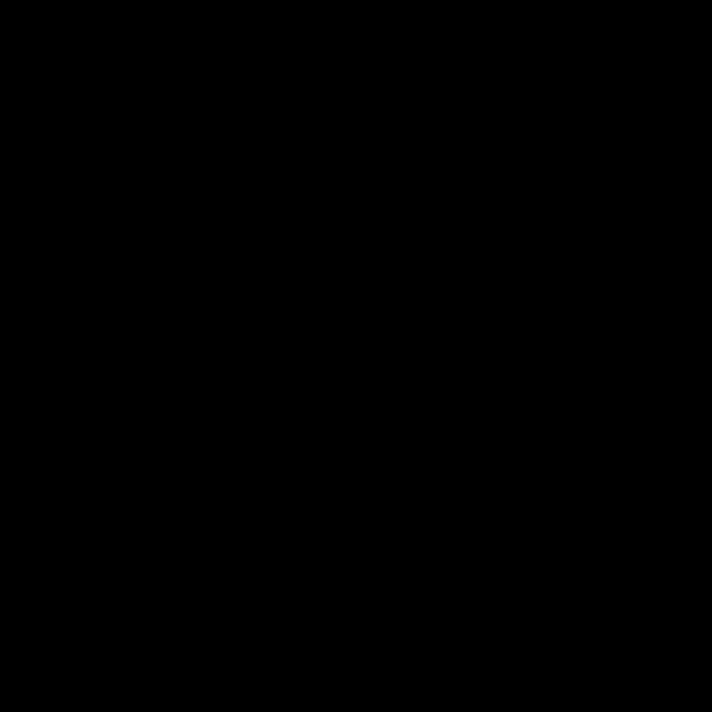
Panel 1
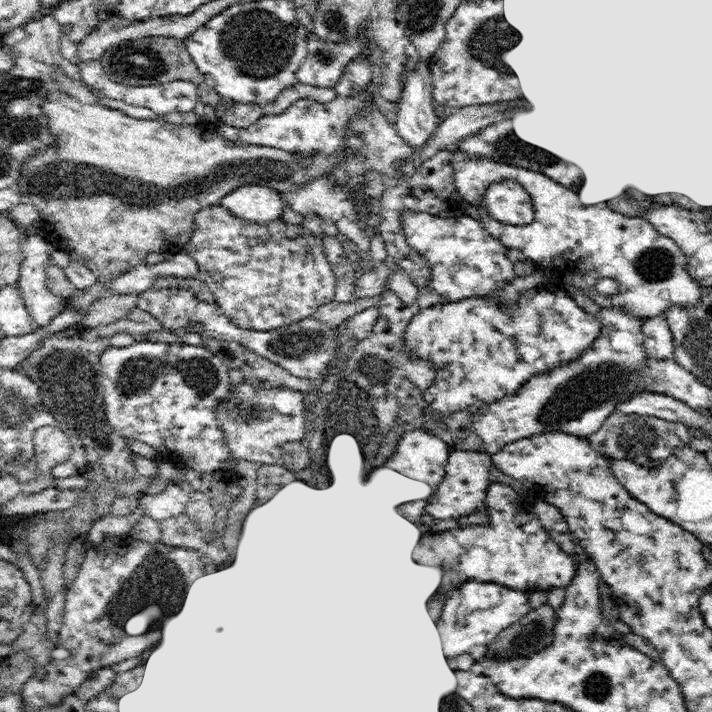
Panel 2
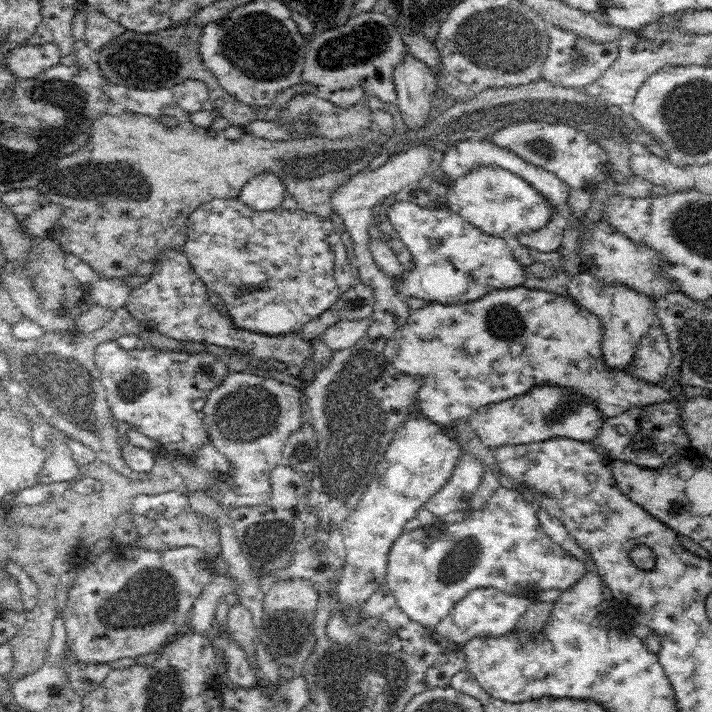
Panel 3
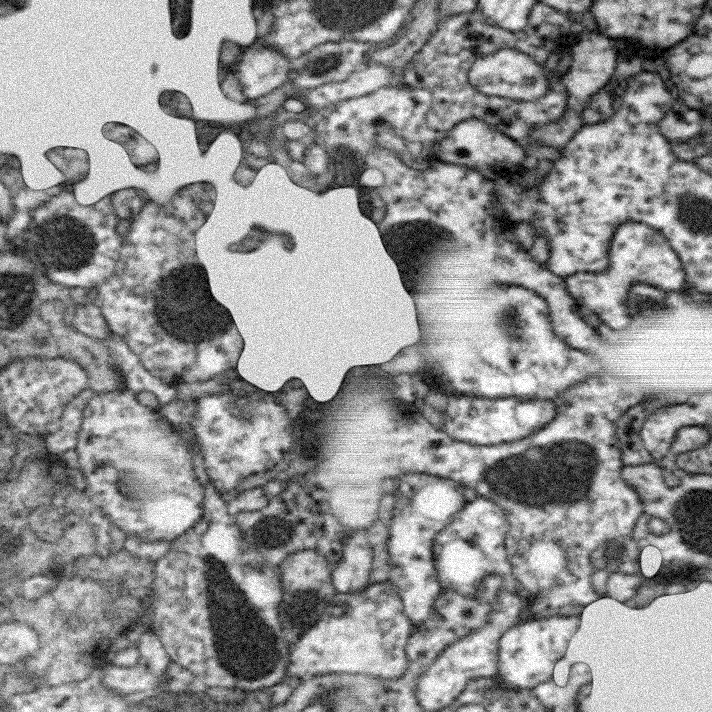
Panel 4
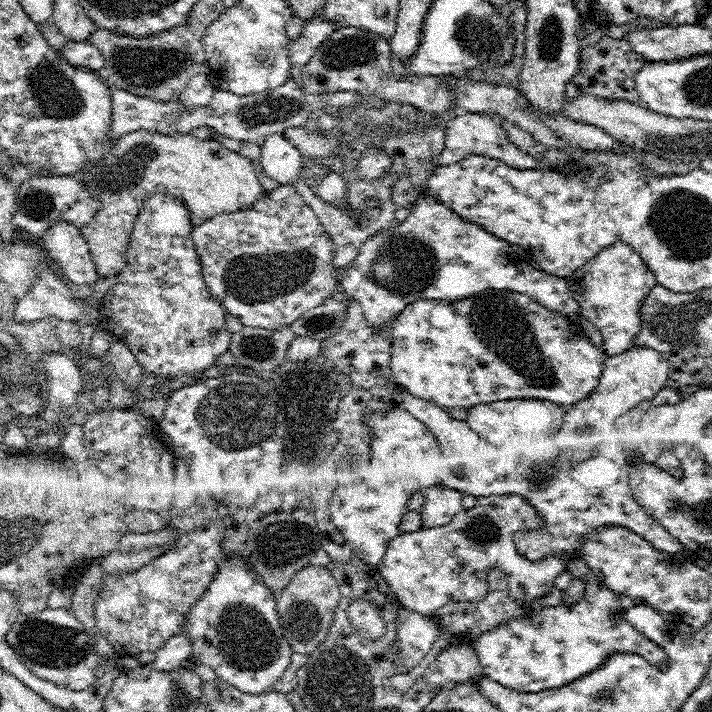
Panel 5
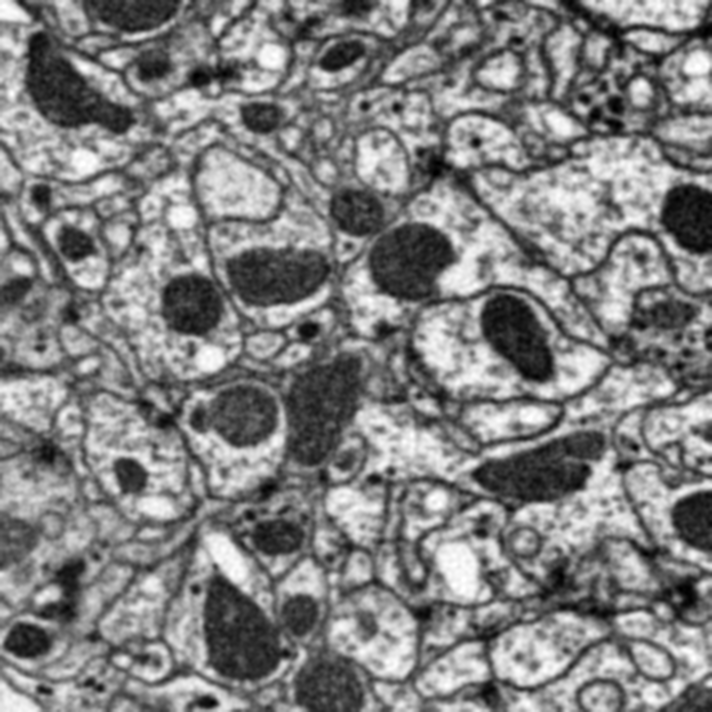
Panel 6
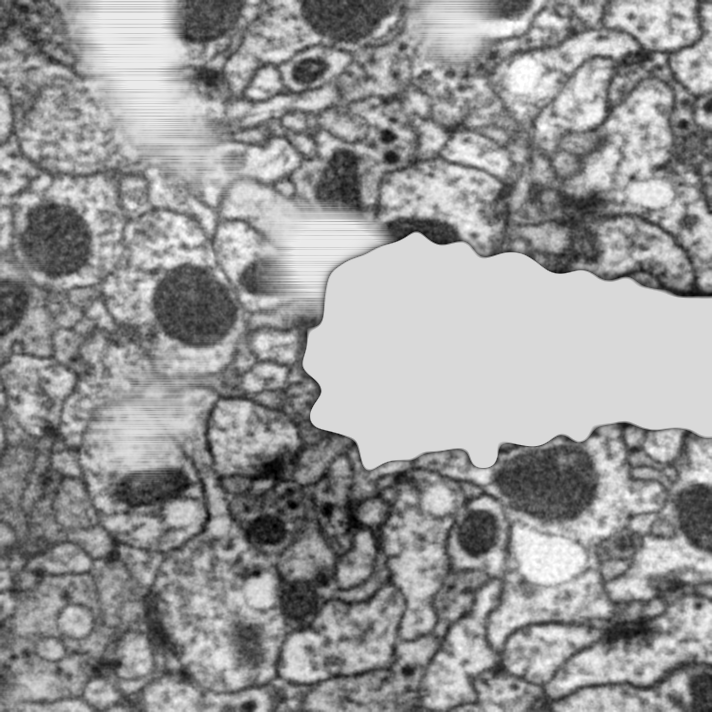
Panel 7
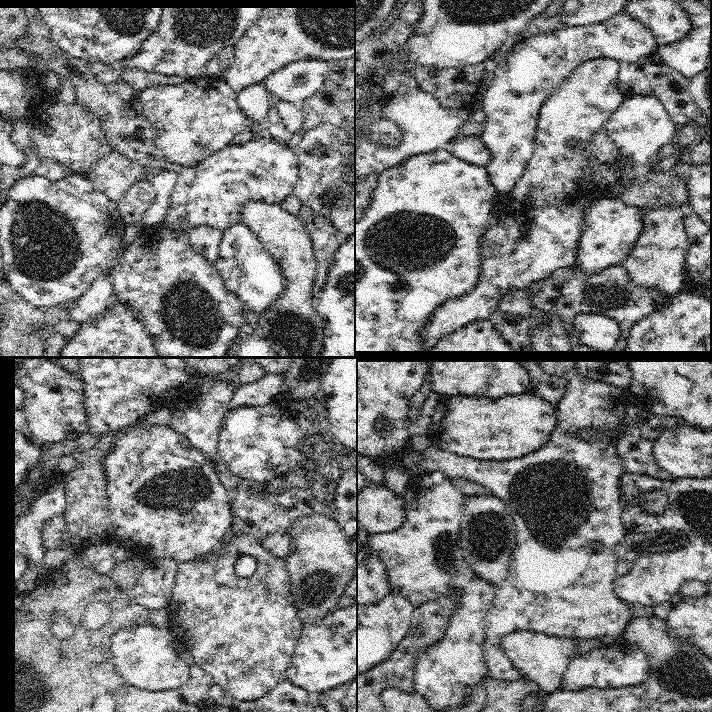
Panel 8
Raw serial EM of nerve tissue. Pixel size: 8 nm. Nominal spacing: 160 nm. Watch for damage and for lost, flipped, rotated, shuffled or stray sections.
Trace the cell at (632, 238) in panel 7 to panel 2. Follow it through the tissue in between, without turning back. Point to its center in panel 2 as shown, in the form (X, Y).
(576, 399)

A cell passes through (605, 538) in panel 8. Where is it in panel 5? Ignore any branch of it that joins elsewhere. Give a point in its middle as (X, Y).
(580, 482)

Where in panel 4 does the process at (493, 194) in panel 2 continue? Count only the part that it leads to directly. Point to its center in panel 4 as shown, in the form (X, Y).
(615, 172)

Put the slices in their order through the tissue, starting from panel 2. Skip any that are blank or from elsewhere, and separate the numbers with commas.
2, 3, 5, 6, 4, 7, 8

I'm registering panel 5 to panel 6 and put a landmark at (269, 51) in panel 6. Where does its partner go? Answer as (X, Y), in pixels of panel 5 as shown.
(262, 51)

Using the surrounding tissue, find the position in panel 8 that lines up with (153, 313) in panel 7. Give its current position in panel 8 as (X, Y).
(150, 321)

